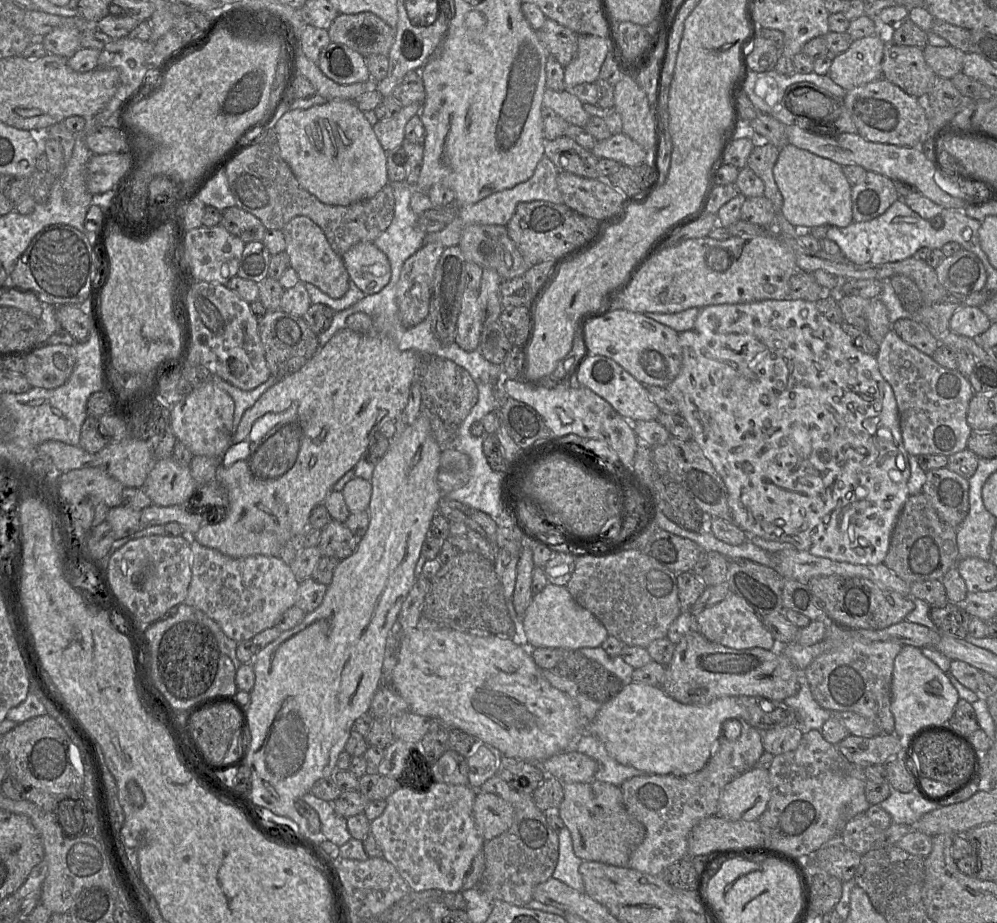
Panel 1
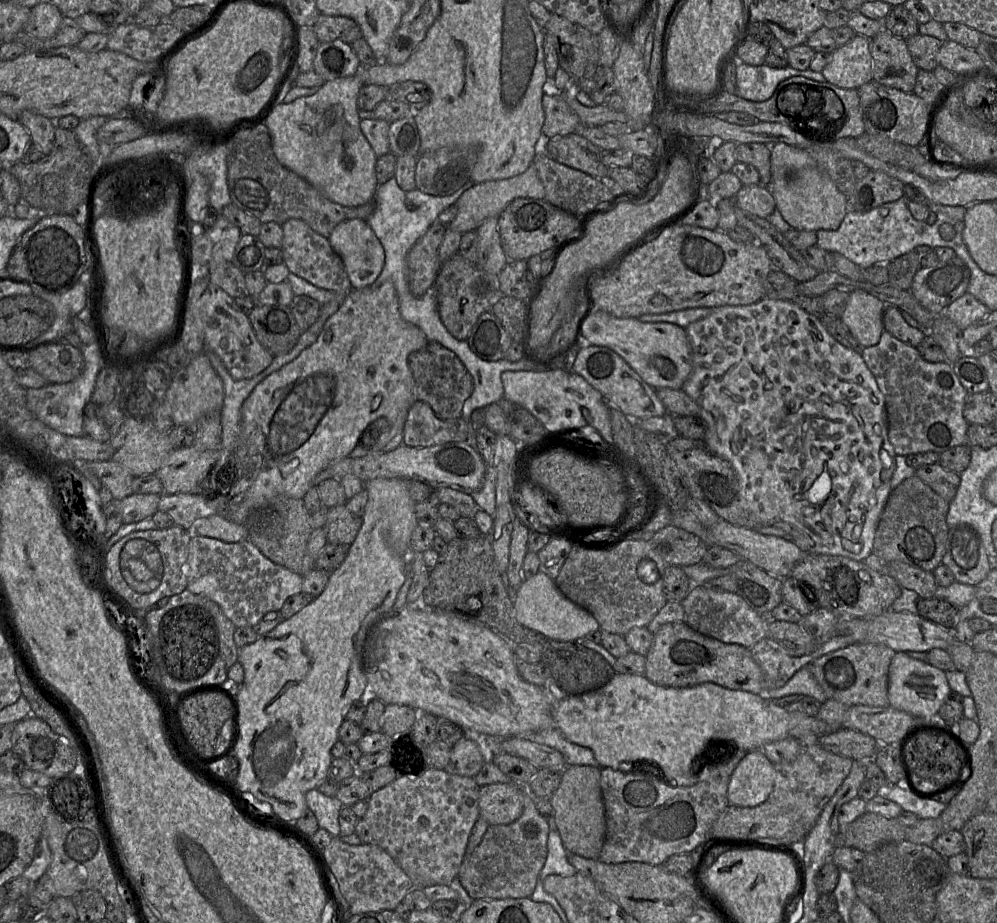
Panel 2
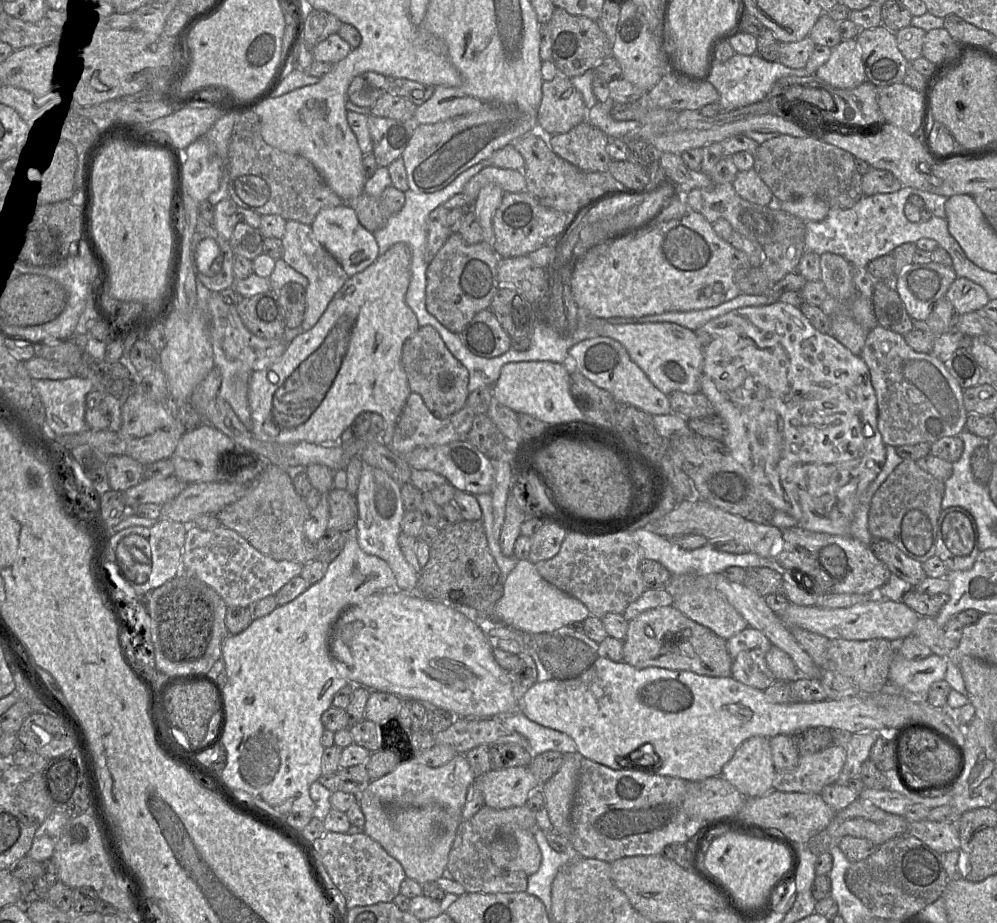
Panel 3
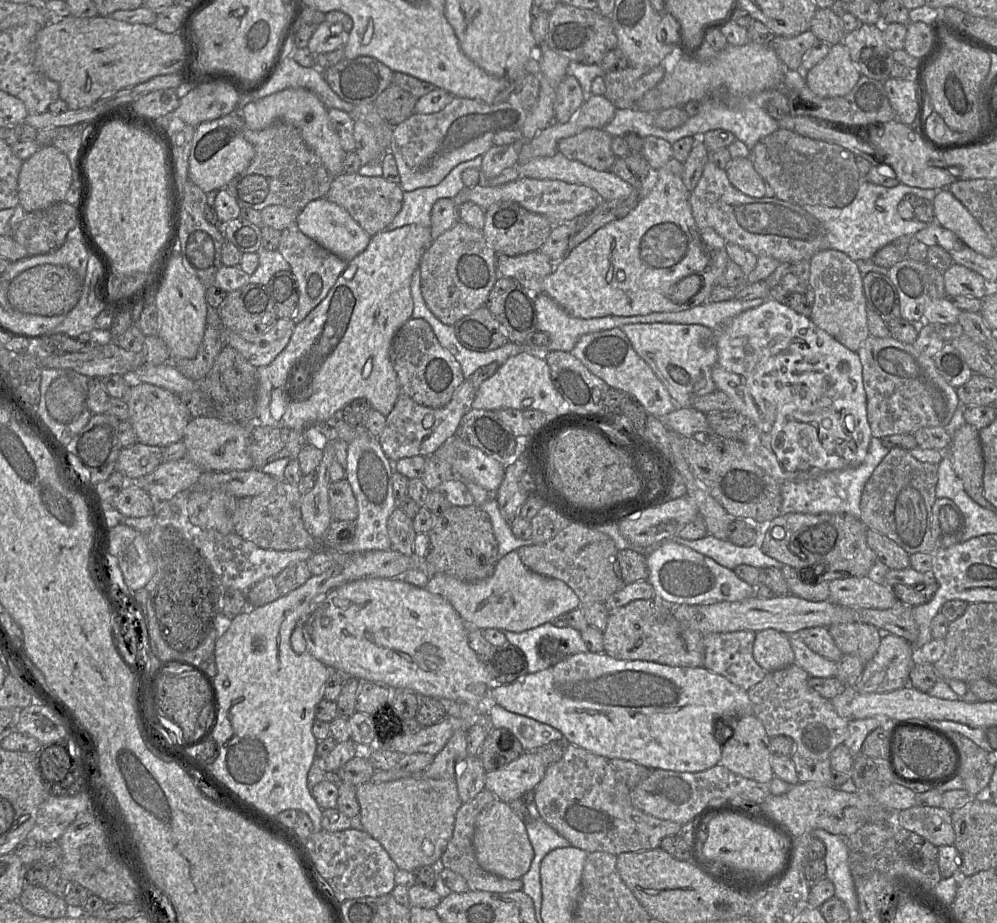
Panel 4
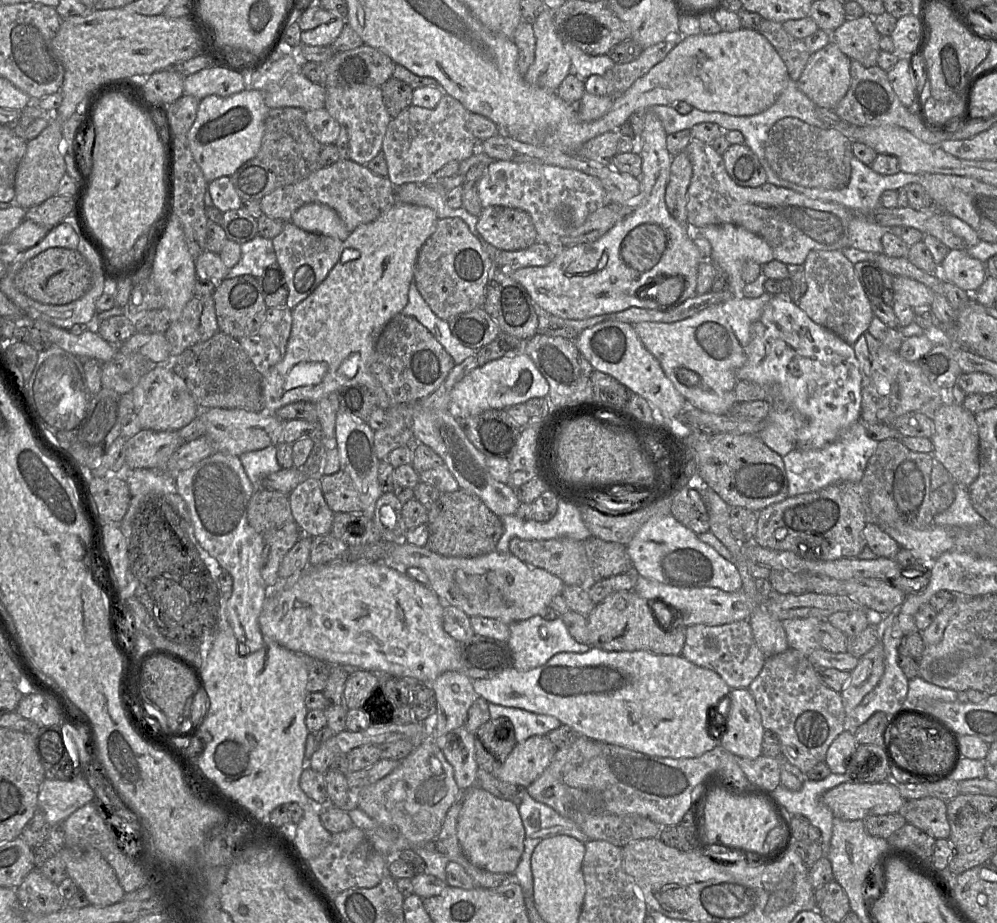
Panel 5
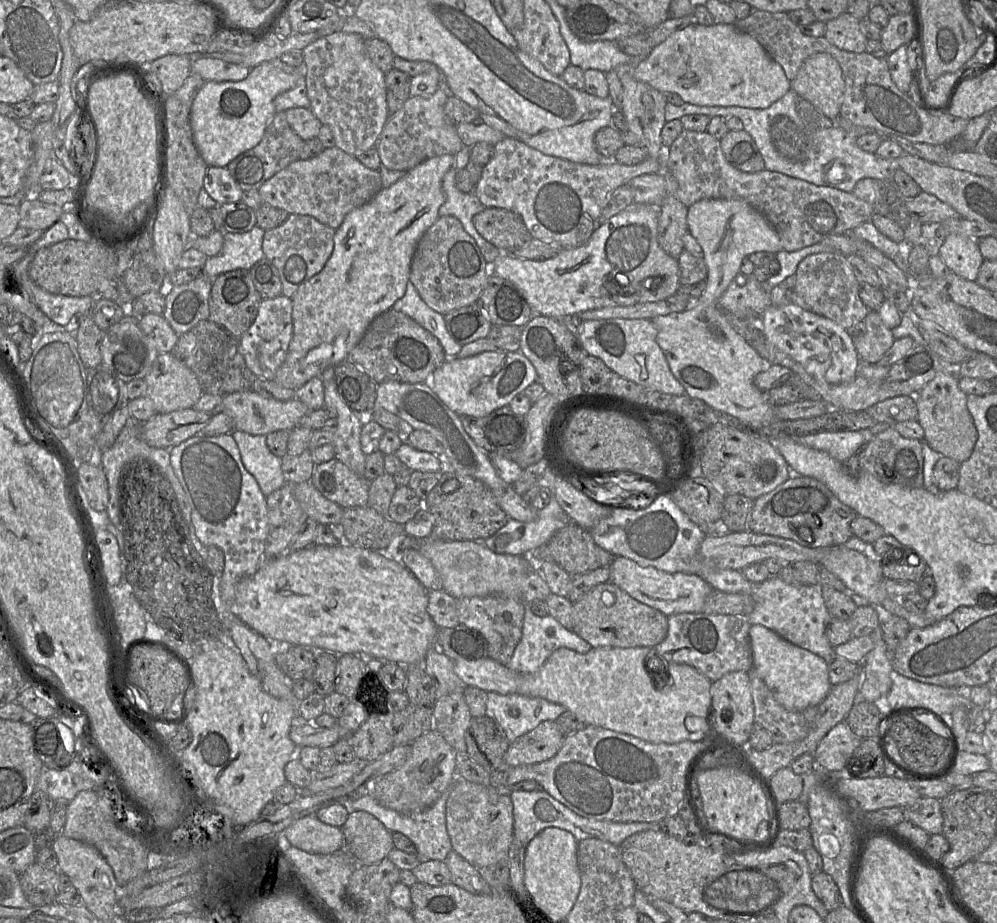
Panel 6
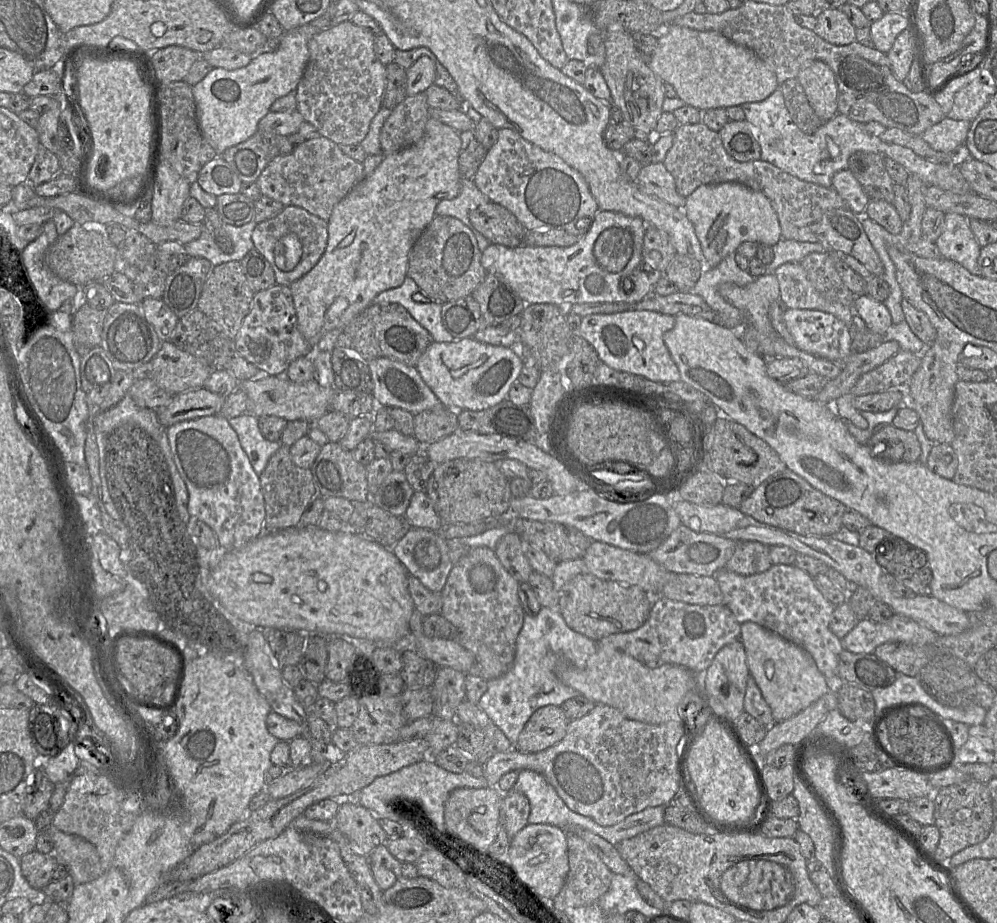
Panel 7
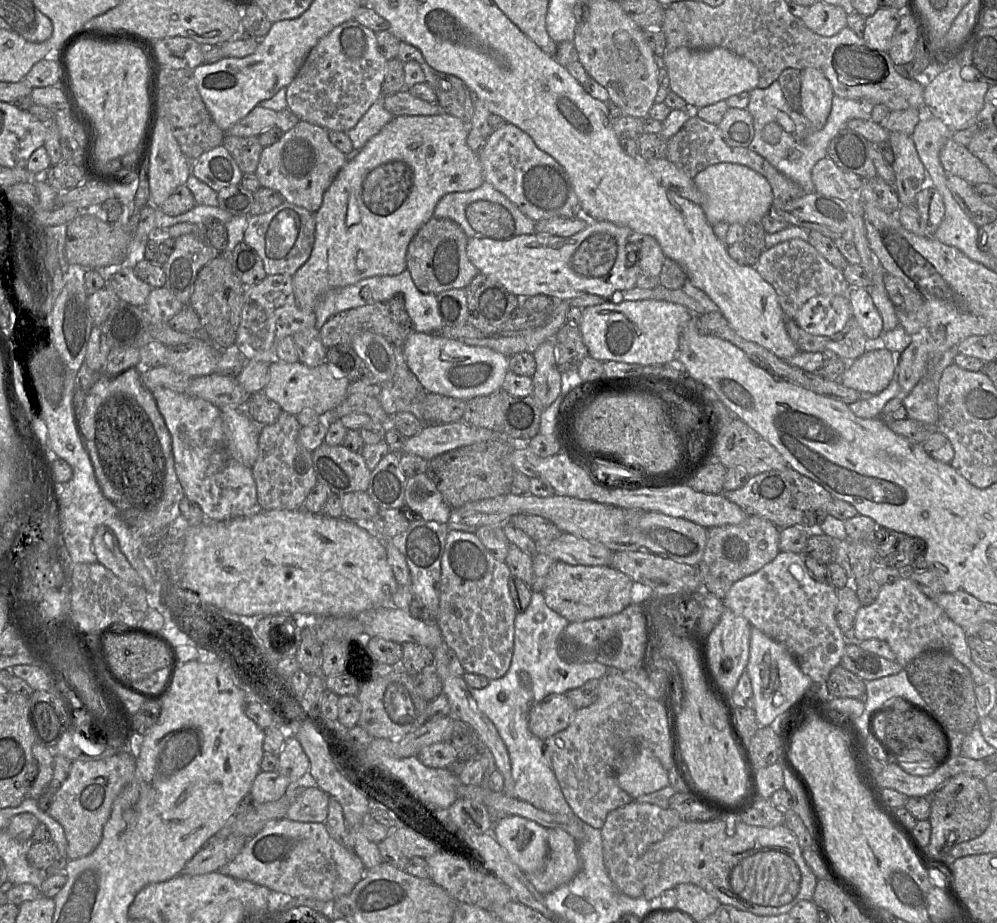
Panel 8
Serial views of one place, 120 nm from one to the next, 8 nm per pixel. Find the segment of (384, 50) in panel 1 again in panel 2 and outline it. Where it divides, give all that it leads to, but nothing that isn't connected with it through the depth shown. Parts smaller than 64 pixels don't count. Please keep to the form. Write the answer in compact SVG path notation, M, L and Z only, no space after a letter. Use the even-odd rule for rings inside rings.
M320 14L312 28L320 43L341 40L351 44L362 37L357 23L347 17Z

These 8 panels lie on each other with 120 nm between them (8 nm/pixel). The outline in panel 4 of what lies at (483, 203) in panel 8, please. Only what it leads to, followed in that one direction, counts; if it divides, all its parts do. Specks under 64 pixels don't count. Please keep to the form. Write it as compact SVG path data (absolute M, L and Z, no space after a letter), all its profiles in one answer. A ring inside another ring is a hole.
M504 201L492 205L484 211L484 226L481 233L496 255L519 256L539 251L552 228L552 223L545 216L529 212L517 203Z

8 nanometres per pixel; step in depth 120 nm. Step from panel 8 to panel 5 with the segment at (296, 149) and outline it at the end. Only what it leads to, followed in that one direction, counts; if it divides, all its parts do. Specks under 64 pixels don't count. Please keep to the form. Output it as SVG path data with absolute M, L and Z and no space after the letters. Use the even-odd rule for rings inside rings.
M343 157L298 183L275 189L260 200L260 207L266 216L287 223L291 222L296 210L309 203L332 208L352 232L360 225L374 222L396 204L395 186L388 177L376 175L367 166Z

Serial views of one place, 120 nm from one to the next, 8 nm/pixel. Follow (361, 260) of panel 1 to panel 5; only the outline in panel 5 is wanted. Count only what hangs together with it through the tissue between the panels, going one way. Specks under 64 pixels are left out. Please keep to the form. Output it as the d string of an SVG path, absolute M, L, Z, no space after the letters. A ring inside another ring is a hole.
M320 203L300 207L293 213L291 222L304 231L335 237L342 242L351 233L332 208Z

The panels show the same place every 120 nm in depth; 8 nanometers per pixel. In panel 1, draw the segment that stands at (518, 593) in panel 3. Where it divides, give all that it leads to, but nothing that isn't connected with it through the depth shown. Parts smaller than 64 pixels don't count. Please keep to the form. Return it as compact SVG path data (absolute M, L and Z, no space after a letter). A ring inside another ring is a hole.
M548 583L541 592L533 595L523 617L516 614L512 600L506 600L506 604L509 615L517 627L519 642L529 648L596 648L601 647L609 635L601 621L592 612L580 606L566 586Z

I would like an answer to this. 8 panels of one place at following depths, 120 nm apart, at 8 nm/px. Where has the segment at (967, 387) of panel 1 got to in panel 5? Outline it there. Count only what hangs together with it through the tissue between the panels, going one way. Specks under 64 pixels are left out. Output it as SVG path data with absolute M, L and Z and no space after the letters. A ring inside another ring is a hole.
M869 331L863 333L853 345L861 373L861 422L863 424L889 424L908 412L921 412L932 419L945 404L945 391L932 383L915 362L902 358L898 351L888 349Z

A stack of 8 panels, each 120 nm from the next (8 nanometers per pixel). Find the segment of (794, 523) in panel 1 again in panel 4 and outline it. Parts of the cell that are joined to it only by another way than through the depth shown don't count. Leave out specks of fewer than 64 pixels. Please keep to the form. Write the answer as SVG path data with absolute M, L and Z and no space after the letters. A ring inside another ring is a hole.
M768 298L760 306L748 309L716 331L718 359L712 369L712 379L716 390L724 392L732 403L732 409L750 421L742 442L748 456L766 473L779 482L786 480L807 480L822 472L837 471L857 467L864 461L870 441L871 429L867 419L867 400L863 386L862 365L859 356L843 346L830 334L819 328L807 316L799 314L787 304Z

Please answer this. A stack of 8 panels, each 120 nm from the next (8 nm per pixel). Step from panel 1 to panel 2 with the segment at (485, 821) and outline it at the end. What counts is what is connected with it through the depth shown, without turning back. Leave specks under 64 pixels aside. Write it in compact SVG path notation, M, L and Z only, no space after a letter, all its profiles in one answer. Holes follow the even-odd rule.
M495 783L479 789L480 815L489 825L510 824L521 816L523 808L523 792L515 783Z

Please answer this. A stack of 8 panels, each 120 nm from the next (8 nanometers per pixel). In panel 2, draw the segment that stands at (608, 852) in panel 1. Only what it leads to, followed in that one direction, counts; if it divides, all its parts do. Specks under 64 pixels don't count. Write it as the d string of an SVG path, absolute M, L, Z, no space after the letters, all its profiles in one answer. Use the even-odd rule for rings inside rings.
M569 765L562 772L558 789L550 797L553 817L564 847L568 852L590 859L599 858L606 836L600 774L600 767Z

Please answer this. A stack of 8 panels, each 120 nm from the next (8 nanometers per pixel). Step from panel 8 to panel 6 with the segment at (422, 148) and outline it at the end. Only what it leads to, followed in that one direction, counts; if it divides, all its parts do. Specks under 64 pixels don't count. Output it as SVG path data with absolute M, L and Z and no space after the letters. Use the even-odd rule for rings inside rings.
M453 155L430 158L405 172L390 187L383 188L370 202L346 215L341 226L335 230L333 252L324 268L302 283L292 296L292 339L274 379L282 387L296 391L311 378L321 377L326 368L334 368L348 359L372 320L391 309L405 295L413 255L422 236L439 218L438 210L446 200L443 177L454 162Z

